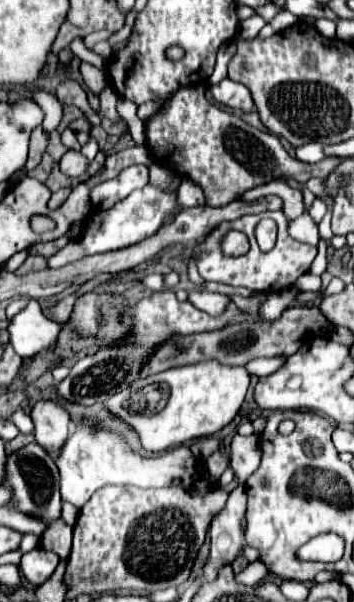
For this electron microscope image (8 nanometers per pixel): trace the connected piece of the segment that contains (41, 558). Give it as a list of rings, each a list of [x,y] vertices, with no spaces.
[[[35,548],[31,552],[27,552],[23,558],[21,558],[21,572],[23,576],[35,584],[35,586],[41,586],[57,568],[59,564],[59,558],[57,554],[53,552],[47,552],[47,550],[41,550],[41,548]]]

